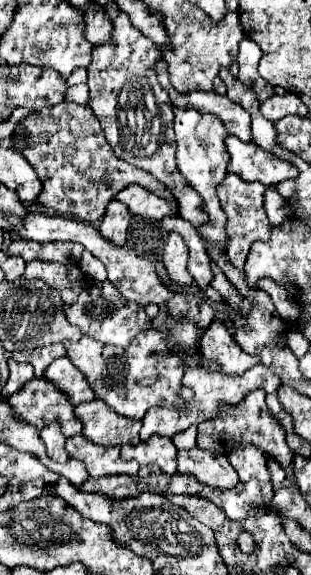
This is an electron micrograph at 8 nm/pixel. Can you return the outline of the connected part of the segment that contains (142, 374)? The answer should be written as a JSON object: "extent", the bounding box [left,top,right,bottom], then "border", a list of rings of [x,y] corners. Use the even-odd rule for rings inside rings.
{"extent":[65,327,193,419],"border":[[[155,327],[139,333],[127,349],[101,345],[91,337],[81,337],[77,343],[71,341],[69,345],[65,345],[65,349],[73,365],[85,373],[97,399],[107,401],[109,407],[125,417],[143,419],[149,407],[177,407],[185,405],[185,401],[193,397],[193,391],[181,385],[181,377],[185,373],[185,359],[173,353],[175,349],[169,335]]]}

